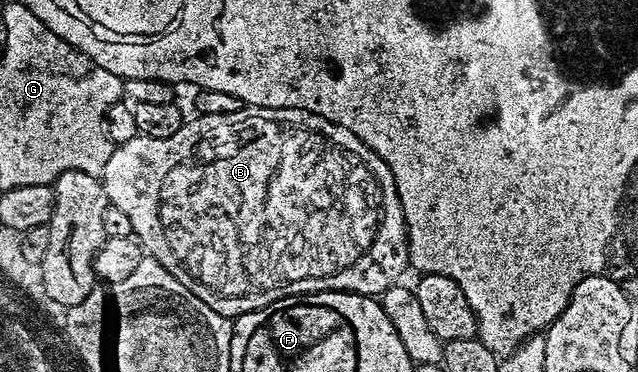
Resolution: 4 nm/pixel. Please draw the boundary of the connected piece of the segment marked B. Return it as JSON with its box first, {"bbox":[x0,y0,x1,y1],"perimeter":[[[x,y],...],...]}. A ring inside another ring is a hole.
{"bbox":[101,107,409,319],"perimeter":[[[244,107],[232,113],[221,113],[221,114],[205,114],[203,116],[195,115],[191,121],[190,119],[184,120],[183,126],[178,129],[173,135],[169,135],[169,139],[149,139],[148,137],[141,137],[138,135],[131,135],[131,138],[128,139],[124,145],[116,144],[112,148],[111,154],[109,155],[109,163],[105,163],[101,174],[101,180],[103,183],[103,194],[107,196],[108,202],[117,207],[117,211],[125,211],[126,218],[129,219],[131,224],[131,232],[140,242],[146,243],[148,241],[151,244],[151,249],[149,249],[150,256],[155,257],[156,263],[160,264],[163,269],[165,269],[169,275],[173,277],[184,290],[200,306],[212,309],[215,313],[220,313],[223,317],[228,317],[228,319],[234,319],[239,316],[240,313],[248,313],[254,309],[260,309],[261,306],[267,304],[268,301],[279,301],[282,297],[294,297],[296,294],[301,293],[326,293],[328,291],[338,291],[340,293],[360,293],[363,297],[375,297],[376,295],[381,295],[389,287],[400,284],[403,272],[408,272],[409,269],[409,258],[407,255],[407,224],[405,223],[405,215],[403,214],[403,208],[401,207],[400,196],[397,195],[396,181],[393,179],[393,173],[389,170],[388,164],[385,163],[381,155],[377,155],[377,151],[373,151],[368,145],[361,139],[357,138],[357,135],[354,135],[353,132],[349,131],[348,128],[341,127],[340,124],[333,123],[332,120],[325,119],[324,116],[319,116],[313,111],[305,111],[304,109],[256,109],[254,107]],[[181,167],[201,167],[201,173],[199,173],[199,199],[197,199],[197,205],[189,205],[189,211],[191,211],[191,225],[189,227],[191,231],[171,231],[169,232],[168,226],[167,229],[162,225],[163,213],[167,209],[167,200],[163,197],[163,177],[169,175],[171,171],[175,169],[181,169]]]}

